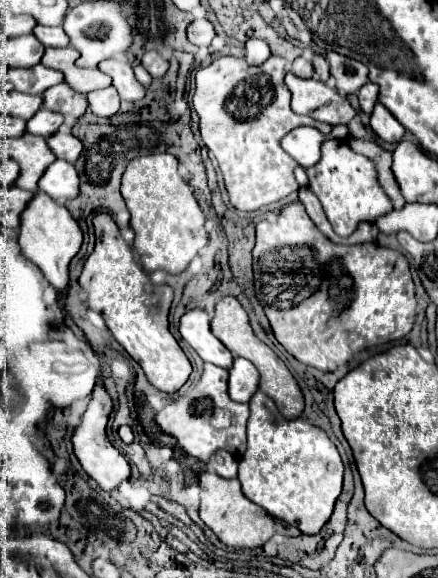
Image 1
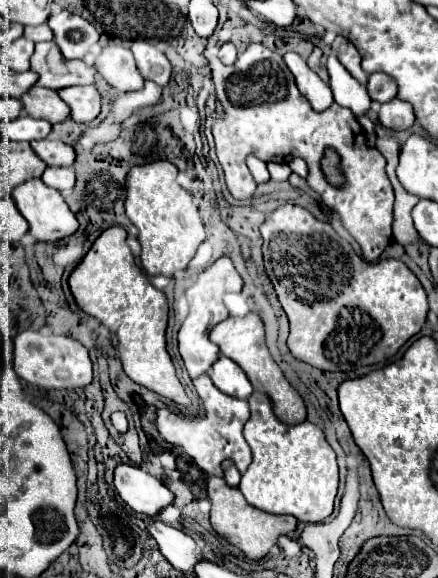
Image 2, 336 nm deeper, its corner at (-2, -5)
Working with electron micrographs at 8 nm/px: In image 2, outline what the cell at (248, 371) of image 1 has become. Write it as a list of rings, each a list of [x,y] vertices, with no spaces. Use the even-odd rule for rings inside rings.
[[[220,354],[220,358],[216,360],[216,364],[212,366],[212,376],[210,378],[212,378],[214,386],[220,392],[228,394],[228,396],[246,400],[252,394],[252,384],[246,378],[244,370],[234,360],[230,360],[224,354]]]

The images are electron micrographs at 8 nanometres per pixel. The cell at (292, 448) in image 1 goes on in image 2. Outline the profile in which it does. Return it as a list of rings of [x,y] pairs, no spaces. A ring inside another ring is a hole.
[[[252,392],[248,404],[250,420],[244,426],[244,438],[252,448],[254,460],[238,486],[246,502],[270,514],[296,516],[300,522],[314,524],[326,520],[332,514],[338,492],[338,464],[322,428],[308,420],[296,426],[280,422],[272,412],[268,396],[262,392]]]

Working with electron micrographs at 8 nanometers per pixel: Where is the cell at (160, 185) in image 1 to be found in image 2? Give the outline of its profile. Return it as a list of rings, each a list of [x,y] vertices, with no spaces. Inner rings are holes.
[[[156,160],[144,166],[132,166],[128,172],[128,196],[126,214],[138,228],[138,240],[142,246],[142,268],[150,276],[172,276],[178,270],[188,268],[198,246],[204,242],[204,224],[198,214],[192,196],[176,182],[176,166],[168,160]]]

